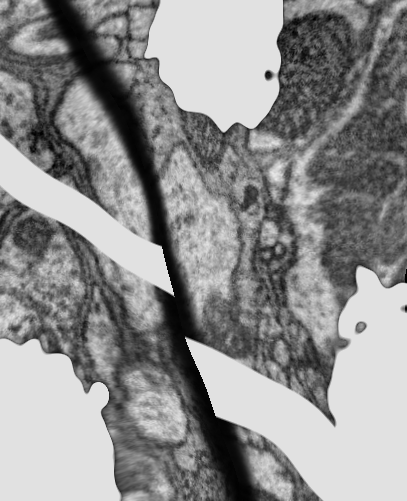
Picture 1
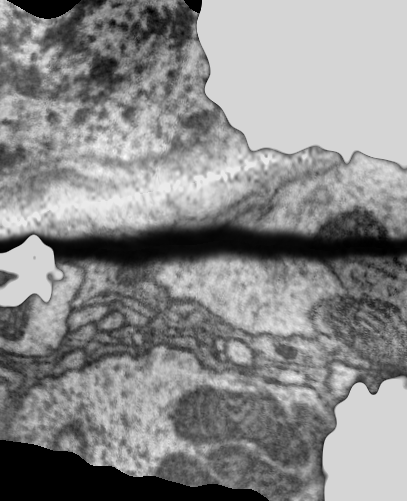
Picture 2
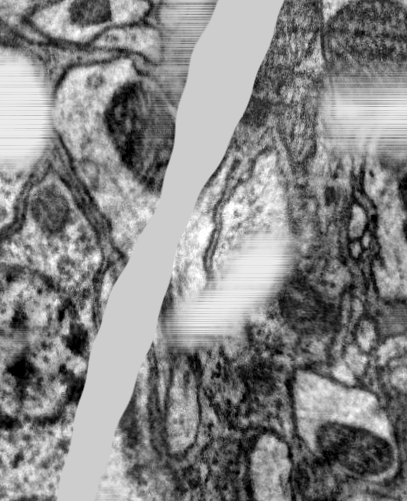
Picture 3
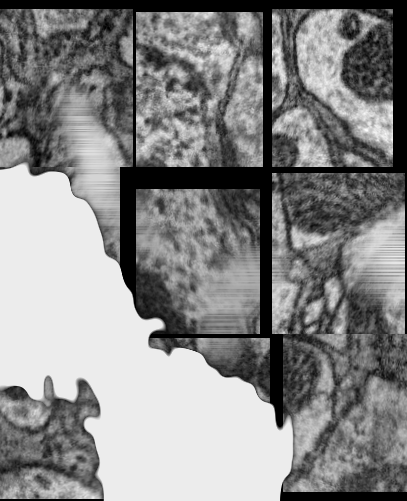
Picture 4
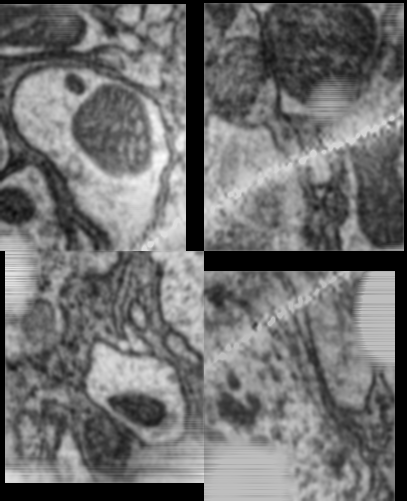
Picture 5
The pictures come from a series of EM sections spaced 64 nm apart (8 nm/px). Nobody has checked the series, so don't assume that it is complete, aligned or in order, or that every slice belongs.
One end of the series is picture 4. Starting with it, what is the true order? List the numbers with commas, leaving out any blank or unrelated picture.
4, 5, 2, 1, 3

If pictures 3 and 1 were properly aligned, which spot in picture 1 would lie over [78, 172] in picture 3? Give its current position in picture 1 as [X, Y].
[88, 178]

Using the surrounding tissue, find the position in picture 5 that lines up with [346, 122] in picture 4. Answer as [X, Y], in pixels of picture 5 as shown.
[75, 182]

